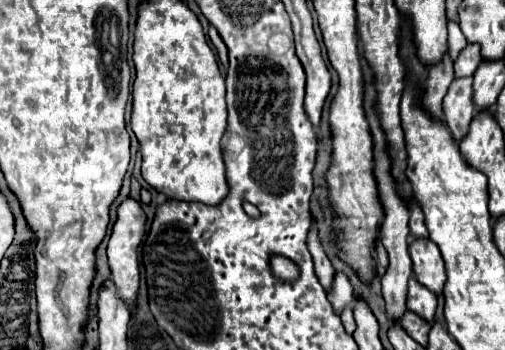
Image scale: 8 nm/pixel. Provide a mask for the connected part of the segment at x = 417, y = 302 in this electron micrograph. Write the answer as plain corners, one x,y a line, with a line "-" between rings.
411,278
409,280
407,308
411,312
415,312
417,316
421,316
423,320
427,320
429,324
433,324
433,316
435,316
435,308
437,308
437,298
433,296
433,292
429,292
425,286
421,286
415,278

